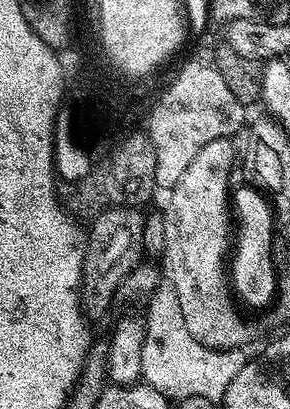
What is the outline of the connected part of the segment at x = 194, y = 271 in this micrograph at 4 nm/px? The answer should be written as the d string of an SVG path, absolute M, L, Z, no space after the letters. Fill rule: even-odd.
M231 139L206 142L198 154L194 154L194 162L186 166L186 174L178 178L176 185L167 193L168 209L163 209L165 222L165 250L162 255L167 283L174 286L178 294L178 306L182 306L182 314L186 322L186 330L196 333L208 348L227 350L237 347L236 328L228 324L238 307L238 300L230 287L230 276L226 271L226 261L230 256L230 187L228 176L231 174L236 152L232 149Z

